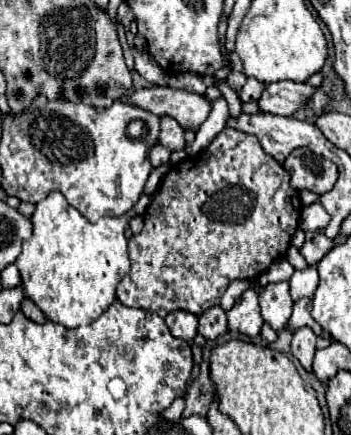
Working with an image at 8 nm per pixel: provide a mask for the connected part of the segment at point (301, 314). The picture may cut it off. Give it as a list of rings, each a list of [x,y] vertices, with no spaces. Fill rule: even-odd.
[[[303,297],[303,299],[299,299],[299,301],[295,303],[293,315],[291,315],[287,327],[289,327],[291,331],[297,331],[297,329],[301,329],[301,327],[305,327],[305,325],[311,327],[317,335],[323,335],[323,337],[331,339],[329,333],[325,333],[325,331],[317,325],[317,321],[311,317],[311,299],[309,299],[309,297]]]

